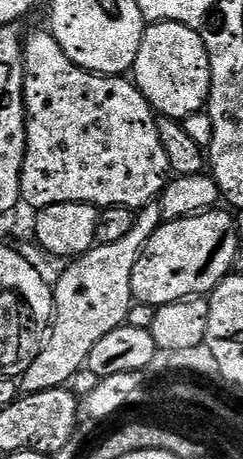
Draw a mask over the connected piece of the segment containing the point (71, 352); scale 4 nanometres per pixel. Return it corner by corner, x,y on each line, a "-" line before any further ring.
157,201
146,204
135,214
132,230
112,245
97,244
80,258
67,262
58,280
53,280
54,317
41,353
20,376
20,387
26,393
66,387
86,367
96,341
108,337
112,329
123,326
135,302
132,293
132,269
146,242
162,226
162,210

